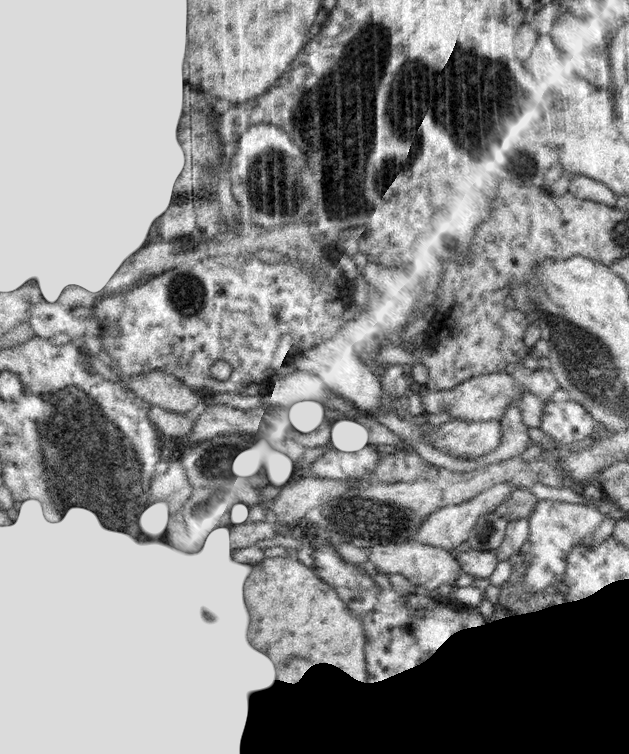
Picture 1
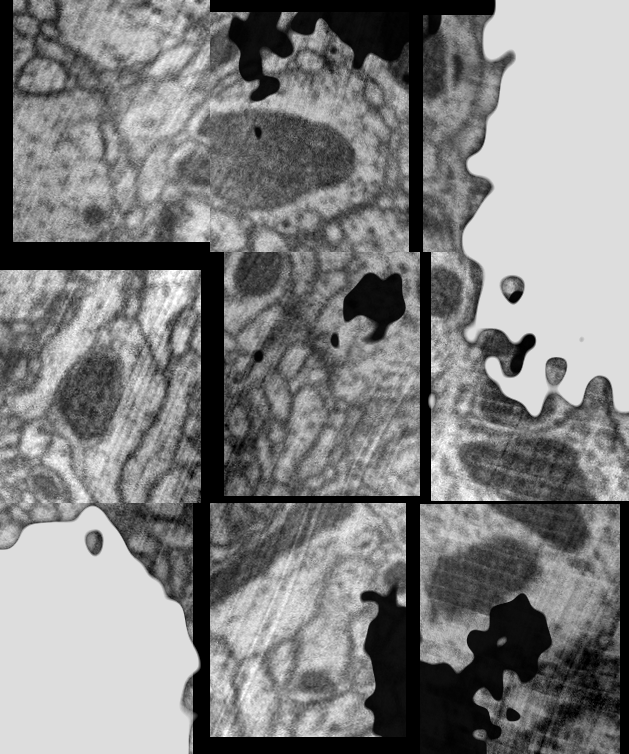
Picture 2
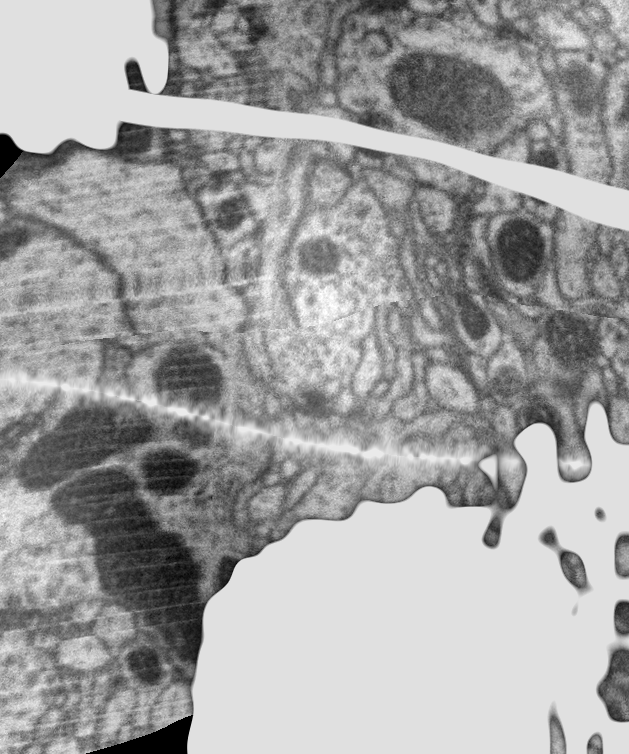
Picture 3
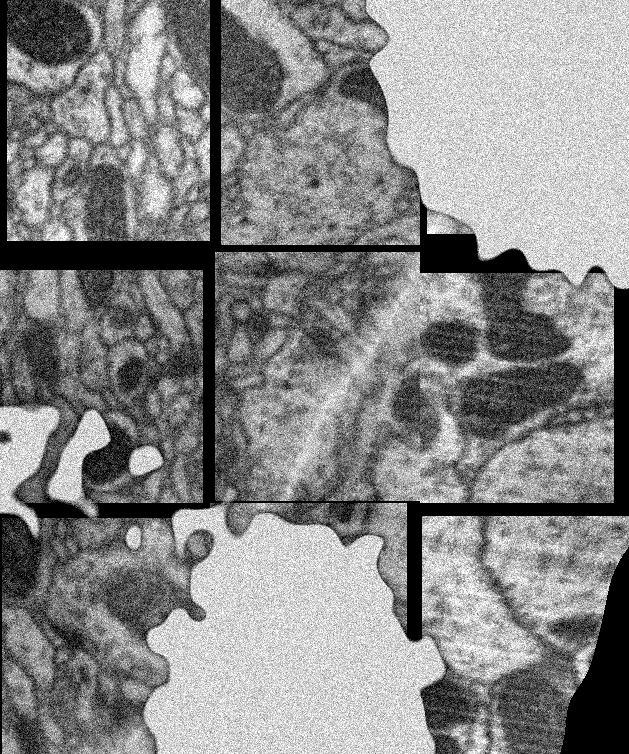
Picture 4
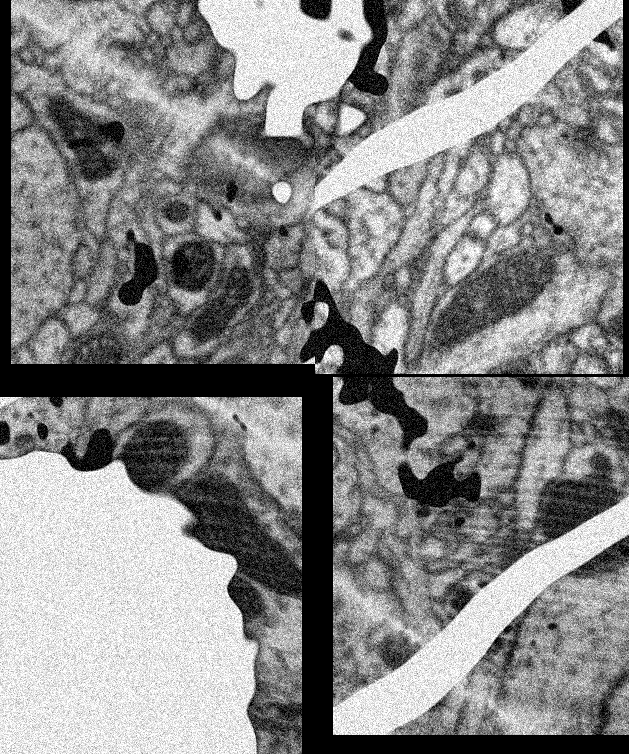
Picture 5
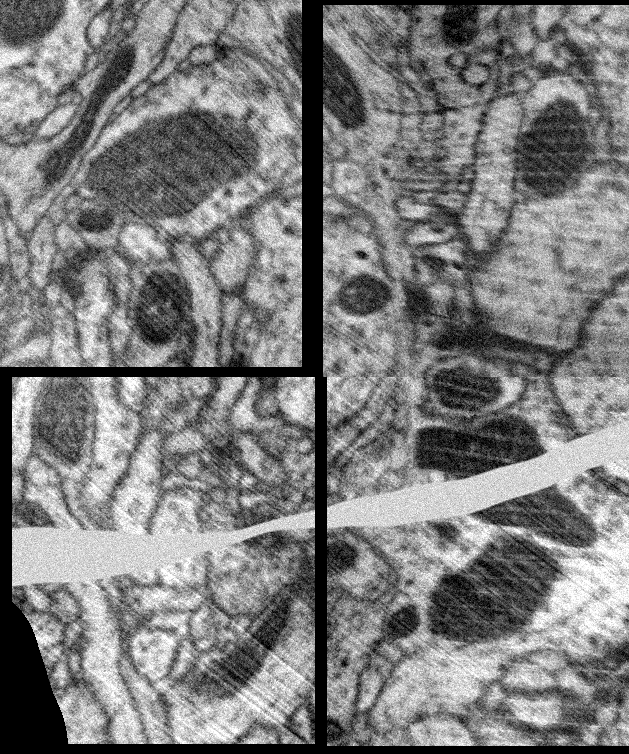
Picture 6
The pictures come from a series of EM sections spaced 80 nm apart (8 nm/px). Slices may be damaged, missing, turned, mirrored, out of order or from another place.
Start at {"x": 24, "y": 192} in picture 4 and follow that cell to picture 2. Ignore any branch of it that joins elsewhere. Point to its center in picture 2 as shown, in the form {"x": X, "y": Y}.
{"x": 105, "y": 302}

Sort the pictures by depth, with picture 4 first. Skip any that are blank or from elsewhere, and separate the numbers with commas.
4, 3, 5, 1, 6, 2

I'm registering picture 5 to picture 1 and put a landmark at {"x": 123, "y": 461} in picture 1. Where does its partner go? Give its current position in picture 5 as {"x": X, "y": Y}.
{"x": 255, "y": 193}

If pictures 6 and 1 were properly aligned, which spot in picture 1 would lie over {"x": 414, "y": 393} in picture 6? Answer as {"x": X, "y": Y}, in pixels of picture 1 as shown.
{"x": 292, "y": 230}

